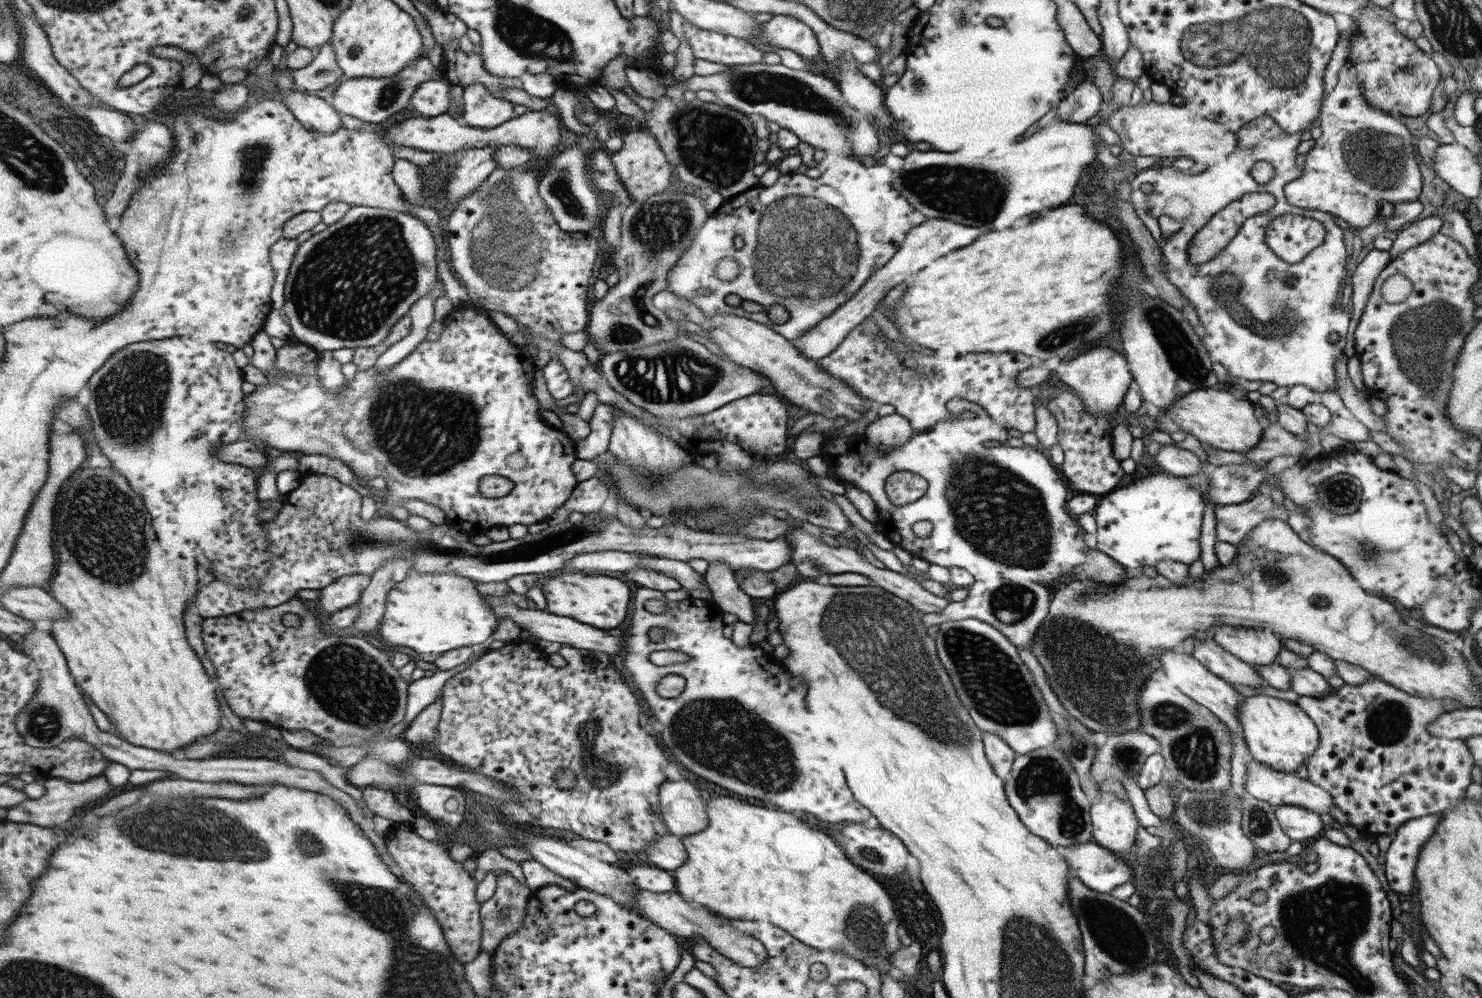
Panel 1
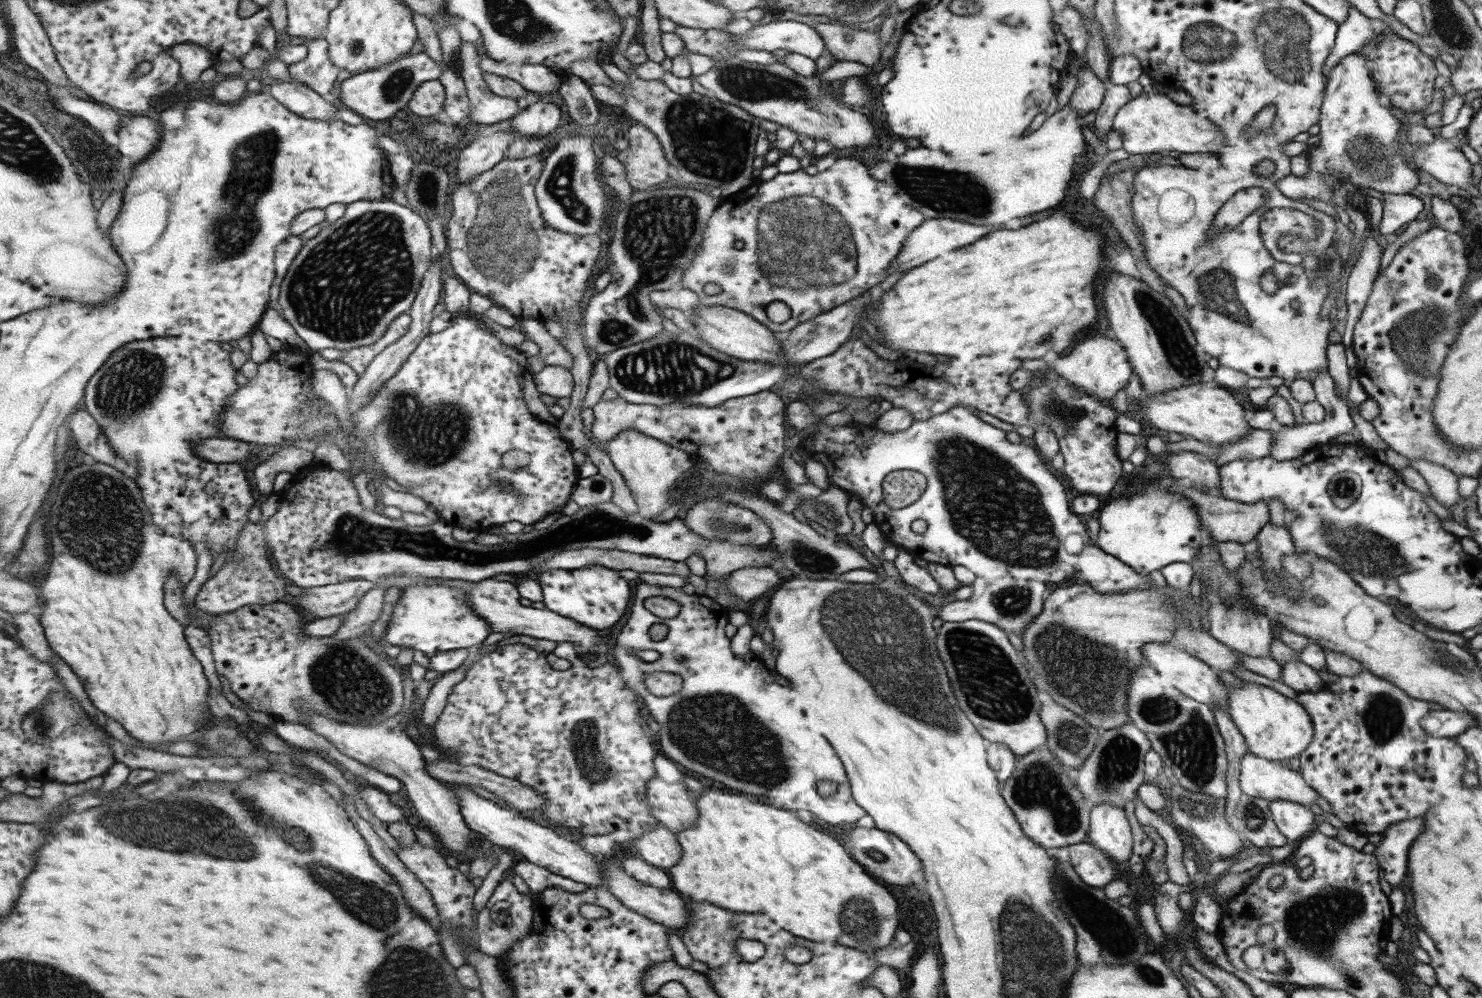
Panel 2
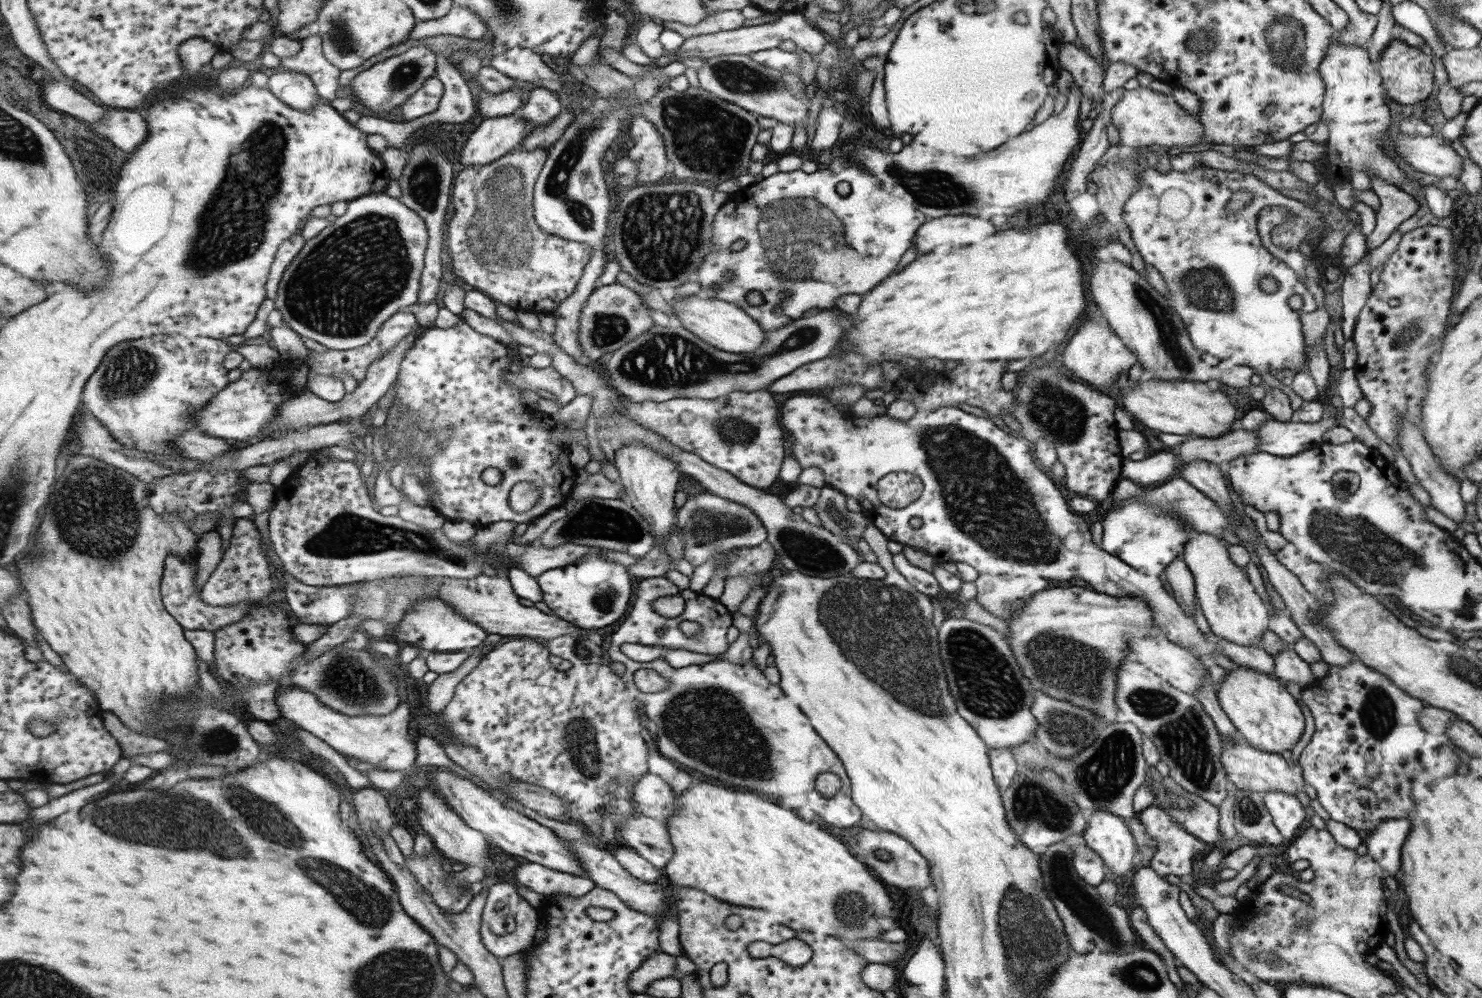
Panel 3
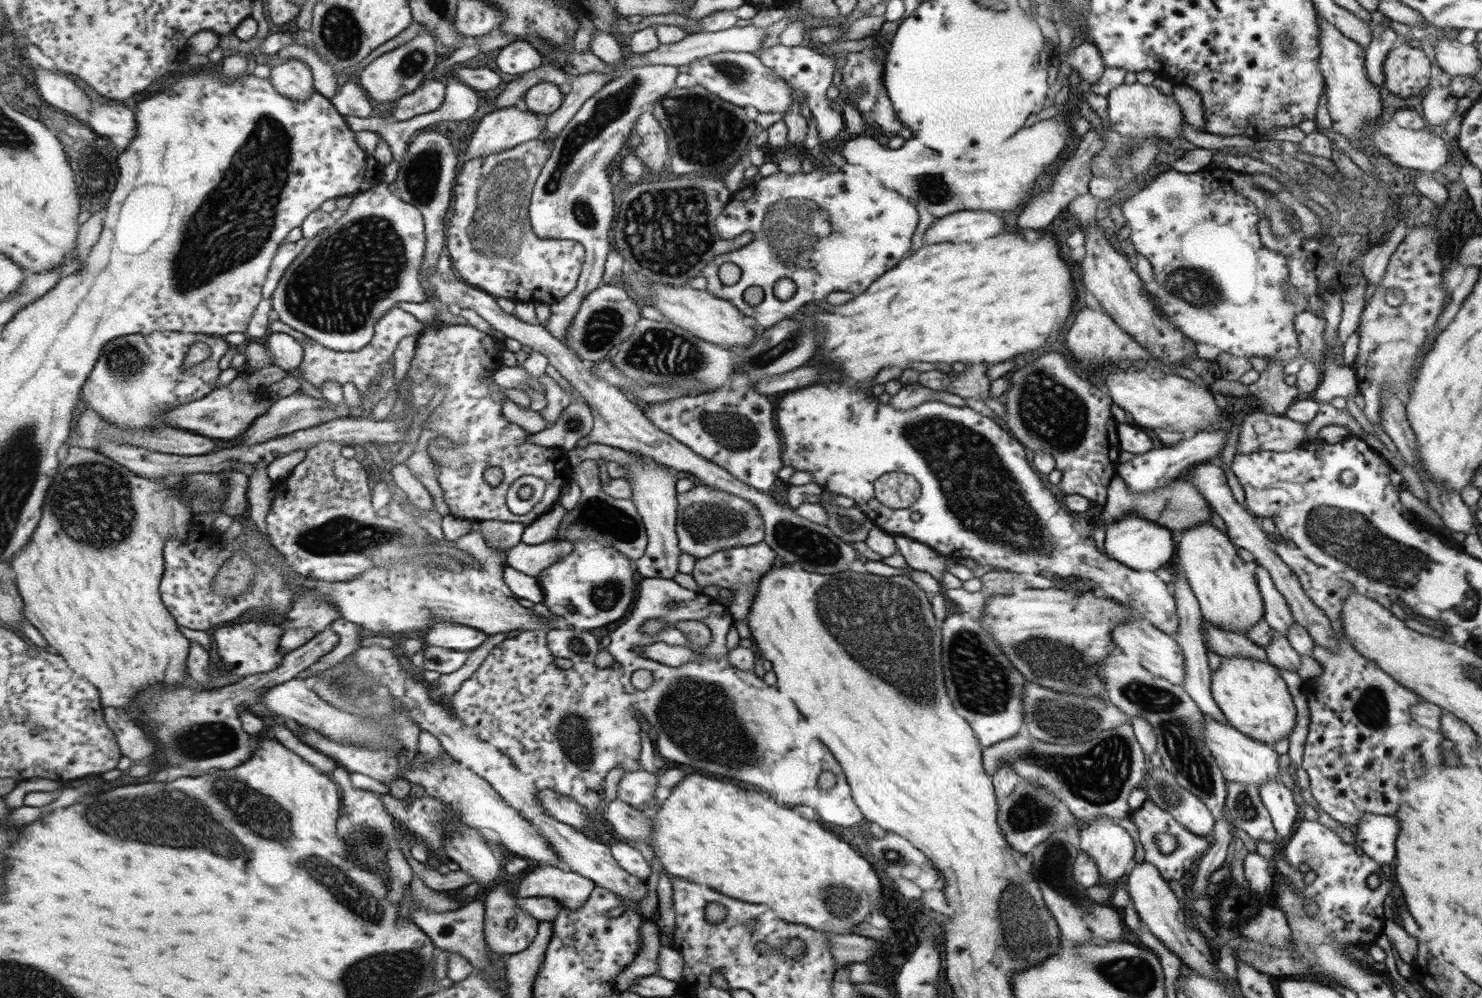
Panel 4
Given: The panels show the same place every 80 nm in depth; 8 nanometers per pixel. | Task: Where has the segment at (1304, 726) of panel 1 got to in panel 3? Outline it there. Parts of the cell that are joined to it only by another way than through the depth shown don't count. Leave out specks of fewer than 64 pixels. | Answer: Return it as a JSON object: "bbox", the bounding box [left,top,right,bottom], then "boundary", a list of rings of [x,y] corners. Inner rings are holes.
{"bbox":[1216,666,1303,754],"boundary":[[[1239,666],[1232,670],[1226,670],[1223,680],[1217,684],[1216,697],[1219,706],[1242,736],[1242,739],[1257,750],[1267,751],[1271,754],[1281,754],[1283,750],[1291,750],[1293,745],[1303,734],[1303,714],[1299,705],[1285,691],[1285,687],[1271,673],[1262,673],[1254,668]]]}

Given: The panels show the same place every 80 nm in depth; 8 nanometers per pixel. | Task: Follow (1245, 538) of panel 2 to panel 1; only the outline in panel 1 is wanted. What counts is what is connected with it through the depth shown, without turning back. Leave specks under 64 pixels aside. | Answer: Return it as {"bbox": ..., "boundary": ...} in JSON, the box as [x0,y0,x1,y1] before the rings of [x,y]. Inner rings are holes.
{"bbox":[1214,493,1288,545],"boundary":[[[1268,493],[1260,494],[1242,504],[1221,505],[1221,508],[1217,505],[1214,515],[1216,538],[1231,545],[1241,543],[1249,530],[1265,519],[1286,521],[1288,518],[1283,504],[1274,504]]]}

